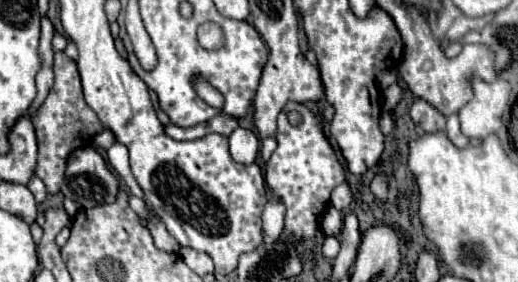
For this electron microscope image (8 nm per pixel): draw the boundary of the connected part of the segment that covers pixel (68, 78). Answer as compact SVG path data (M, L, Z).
M63 51L55 53L55 83L43 101L43 105L31 115L35 125L37 141L39 141L39 161L37 161L37 177L45 183L49 193L61 191L61 181L67 167L67 157L71 151L85 147L95 135L103 133L105 127L99 121L97 113L85 103L77 63L69 59Z

